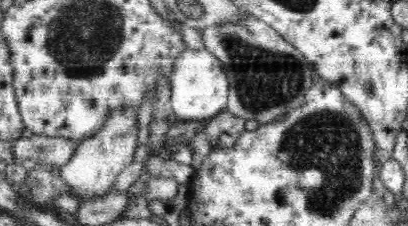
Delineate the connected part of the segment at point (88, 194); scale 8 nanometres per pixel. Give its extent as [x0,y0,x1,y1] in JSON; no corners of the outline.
[59,106,139,203]

